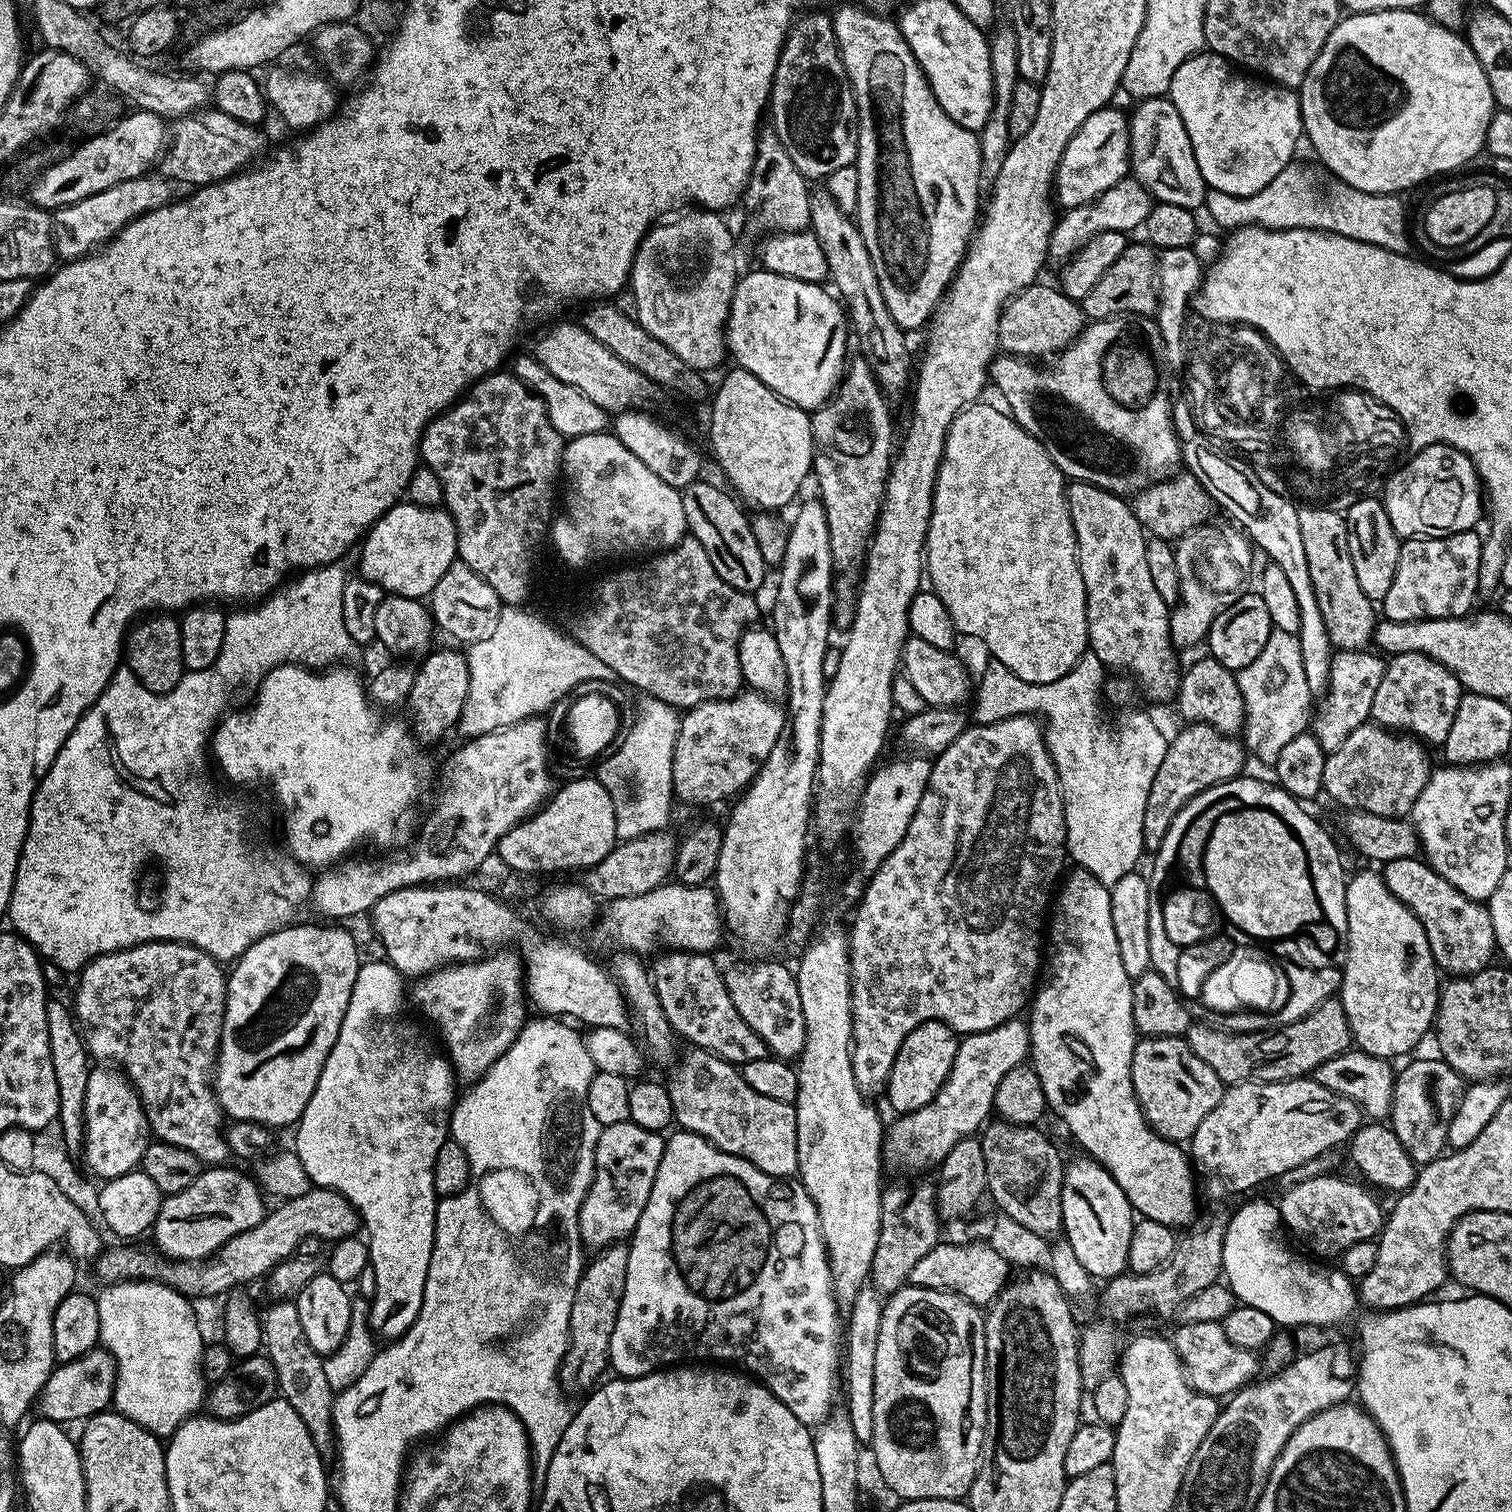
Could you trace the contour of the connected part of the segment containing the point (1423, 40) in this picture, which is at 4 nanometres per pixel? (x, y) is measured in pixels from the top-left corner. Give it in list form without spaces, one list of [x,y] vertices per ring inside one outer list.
[[[1406,8],[1381,12],[1358,12],[1341,18],[1334,26],[1330,38],[1326,38],[1326,46],[1322,46],[1318,58],[1314,58],[1314,66],[1306,70],[1306,78],[1300,83],[1298,95],[1304,123],[1303,135],[1312,143],[1317,158],[1321,160],[1319,163],[1325,169],[1328,167],[1332,171],[1329,173],[1335,179],[1341,180],[1343,184],[1349,184],[1367,192],[1404,194],[1407,188],[1412,188],[1415,184],[1430,179],[1431,176],[1440,176],[1443,172],[1452,172],[1455,168],[1470,163],[1479,152],[1485,151],[1486,130],[1490,126],[1490,118],[1498,111],[1496,99],[1490,90],[1490,82],[1486,82],[1486,70],[1482,70],[1467,39],[1459,31],[1442,27],[1423,11]]]

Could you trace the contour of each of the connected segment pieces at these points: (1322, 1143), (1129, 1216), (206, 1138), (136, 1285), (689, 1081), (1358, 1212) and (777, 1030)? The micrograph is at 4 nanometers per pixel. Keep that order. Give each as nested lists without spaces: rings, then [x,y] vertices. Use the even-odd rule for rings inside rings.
[[[1315,1078],[1234,1084],[1225,1091],[1218,1106],[1202,1118],[1198,1130],[1194,1130],[1190,1159],[1203,1195],[1205,1192],[1212,1200],[1224,1200],[1227,1196],[1248,1192],[1267,1180],[1275,1181],[1286,1174],[1286,1170],[1294,1170],[1310,1162],[1310,1158],[1318,1158],[1318,1154],[1347,1145],[1361,1123],[1362,1113],[1354,1101],[1326,1090]]]
[[[1091,1158],[1076,1160],[1064,1169],[1062,1182],[1063,1235],[1074,1246],[1074,1255],[1100,1282],[1121,1275],[1128,1268],[1128,1251],[1134,1223],[1134,1209],[1122,1186]]]
[[[151,940],[133,948],[123,948],[110,954],[95,956],[89,964],[84,965],[78,973],[80,981],[76,984],[76,1004],[74,1003],[74,1016],[82,1029],[84,1046],[93,1061],[103,1062],[108,1066],[115,1066],[123,1071],[124,1075],[132,1082],[137,1095],[140,1096],[141,1106],[144,1108],[151,1135],[157,1141],[168,1143],[170,1146],[184,1148],[194,1154],[208,1166],[220,1166],[229,1159],[228,1141],[226,1139],[226,1117],[223,1108],[216,1100],[214,1084],[214,1069],[216,1057],[220,1051],[220,1031],[224,1025],[224,1007],[228,997],[228,976],[225,965],[210,954],[198,950],[198,946],[190,946],[173,940]]]
[[[126,1280],[109,1284],[101,1296],[95,1297],[100,1323],[99,1343],[109,1352],[116,1363],[116,1385],[112,1395],[111,1407],[126,1418],[138,1422],[148,1432],[161,1438],[171,1437],[172,1433],[188,1419],[199,1413],[206,1404],[206,1381],[200,1371],[200,1359],[204,1353],[206,1337],[200,1333],[200,1324],[195,1320],[193,1301],[181,1299],[180,1308],[136,1308],[140,1296],[173,1295],[170,1286],[159,1280]]]
[[[692,1046],[689,1052],[676,1064],[672,1072],[672,1080],[667,1081],[672,1115],[675,1123],[683,1131],[693,1132],[706,1138],[716,1148],[721,1148],[726,1154],[734,1154],[771,1176],[792,1178],[797,1175],[798,1166],[798,1126],[796,1125],[796,1110],[792,1104],[777,1102],[775,1098],[766,1098],[746,1086],[743,1071],[737,1065],[726,1062],[721,1056]]]
[[[1336,1175],[1310,1178],[1306,1182],[1298,1182],[1293,1188],[1284,1188],[1284,1197],[1278,1200],[1283,1227],[1289,1233],[1292,1231],[1316,1258],[1336,1258],[1354,1246],[1354,1242],[1373,1239],[1386,1219],[1385,1213],[1380,1213],[1379,1202],[1363,1183],[1355,1184]]]
[[[760,958],[755,962],[744,963],[748,964],[732,964],[729,968],[725,967],[722,972],[724,985],[728,987],[728,993],[732,996],[732,1001],[734,1002],[734,1010],[738,1010],[738,1014],[742,1014],[742,1018],[746,1018],[746,1024],[762,1038],[762,1042],[766,1042],[771,1055],[775,1056],[777,1060],[795,1061],[800,1053],[804,1051],[804,1043],[806,1042],[806,1018],[802,1018],[802,998],[798,998],[798,982],[796,981],[795,971],[791,967],[787,968],[786,965],[779,964],[776,958]]]

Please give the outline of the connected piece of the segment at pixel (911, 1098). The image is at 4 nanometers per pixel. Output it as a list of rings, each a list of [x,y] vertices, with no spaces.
[[[928,1020],[910,1030],[894,1058],[894,1066],[888,1079],[886,1097],[888,1096],[888,1104],[893,1108],[893,1113],[913,1112],[926,1106],[936,1097],[952,1069],[957,1047],[957,1033],[941,1020]]]

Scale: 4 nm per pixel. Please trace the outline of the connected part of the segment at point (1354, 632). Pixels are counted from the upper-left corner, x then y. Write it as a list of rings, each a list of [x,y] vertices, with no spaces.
[[[1319,506],[1297,507],[1298,526],[1302,529],[1302,546],[1306,546],[1306,562],[1310,562],[1310,582],[1314,582],[1314,594],[1318,597],[1318,610],[1322,610],[1322,622],[1326,622],[1326,634],[1330,634],[1333,649],[1341,652],[1358,652],[1373,643],[1372,632],[1376,629],[1378,612],[1374,602],[1362,594],[1358,586],[1358,574],[1354,574],[1354,562],[1348,545],[1348,521],[1343,515]]]

